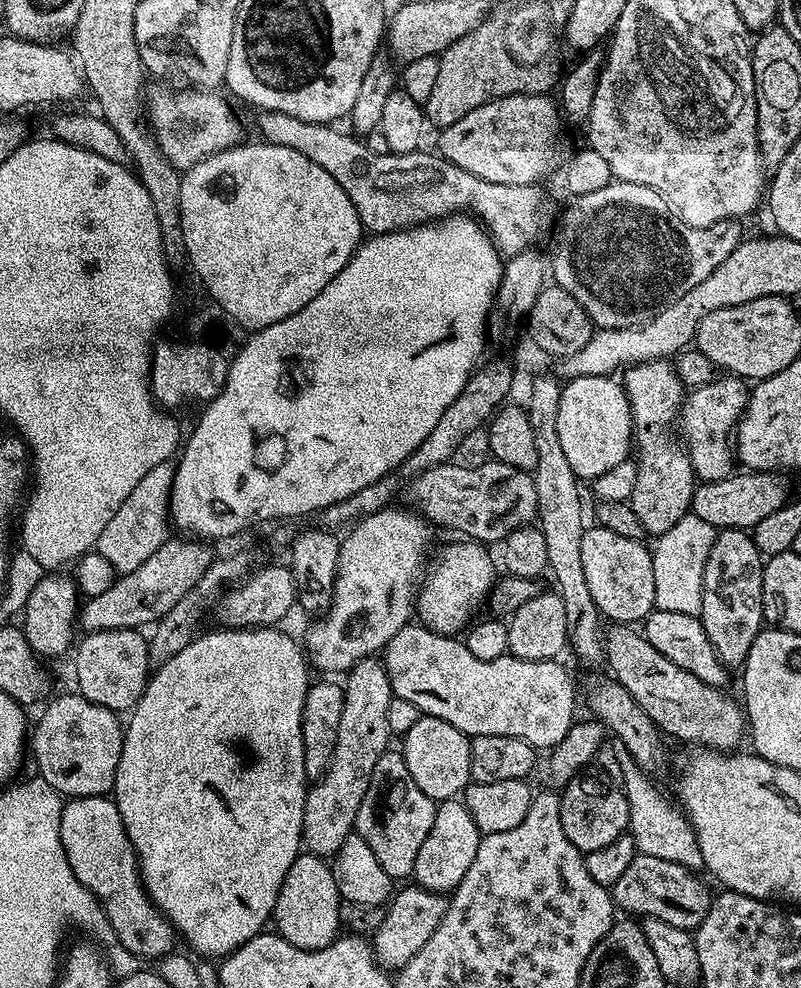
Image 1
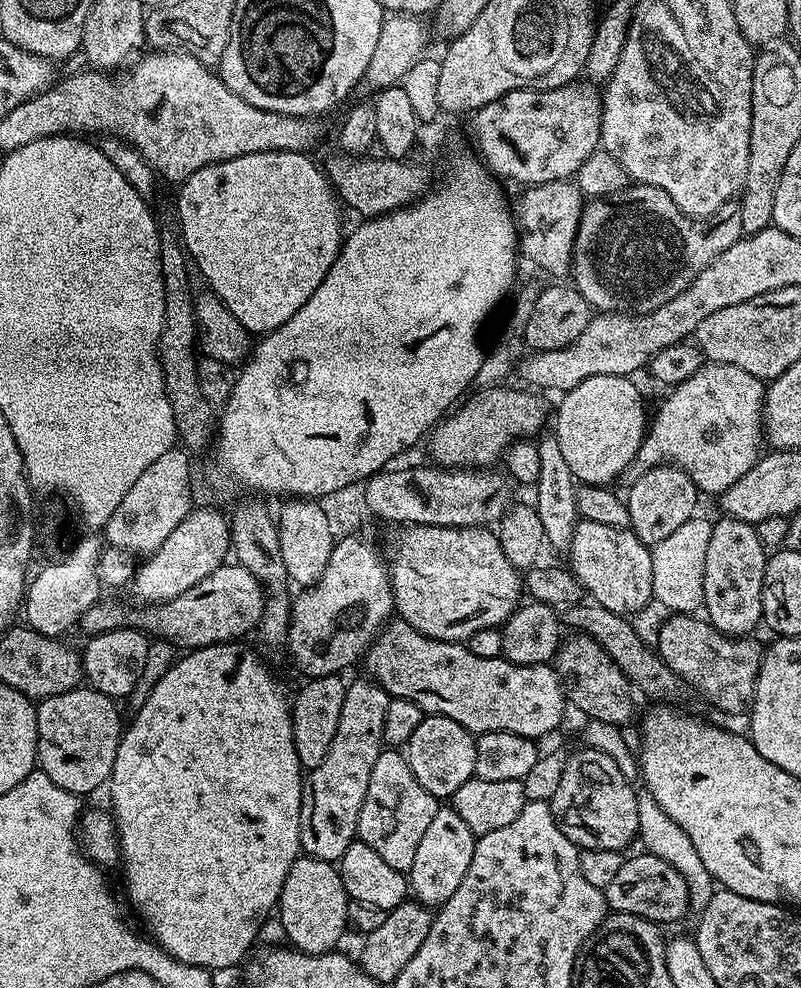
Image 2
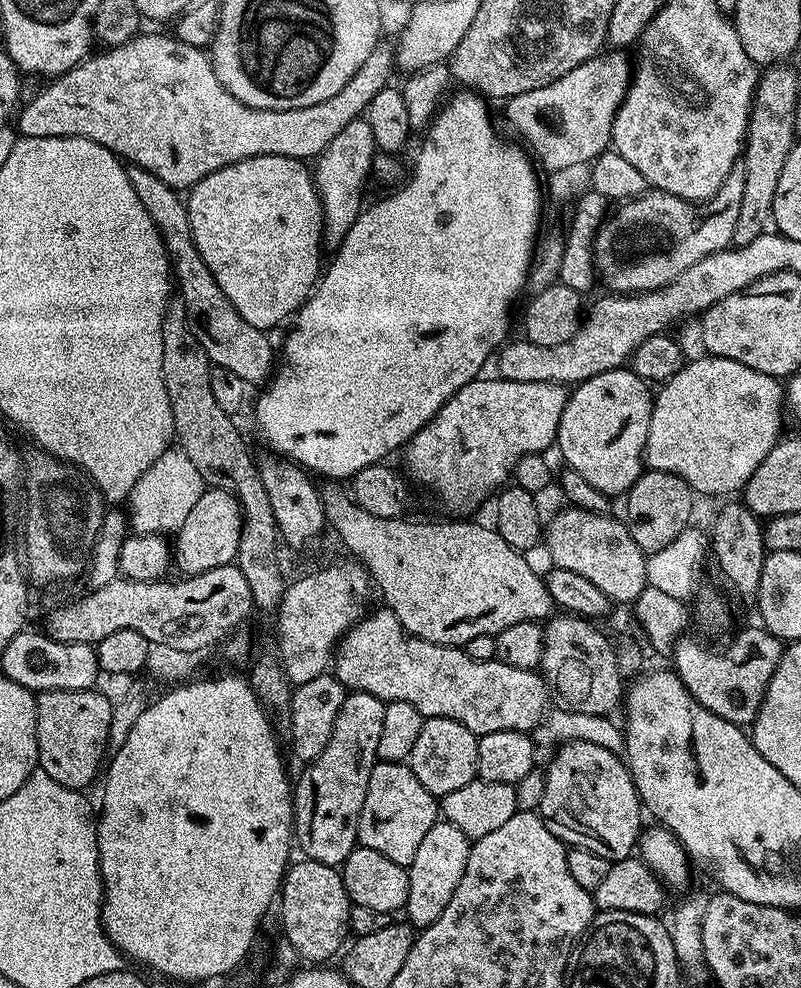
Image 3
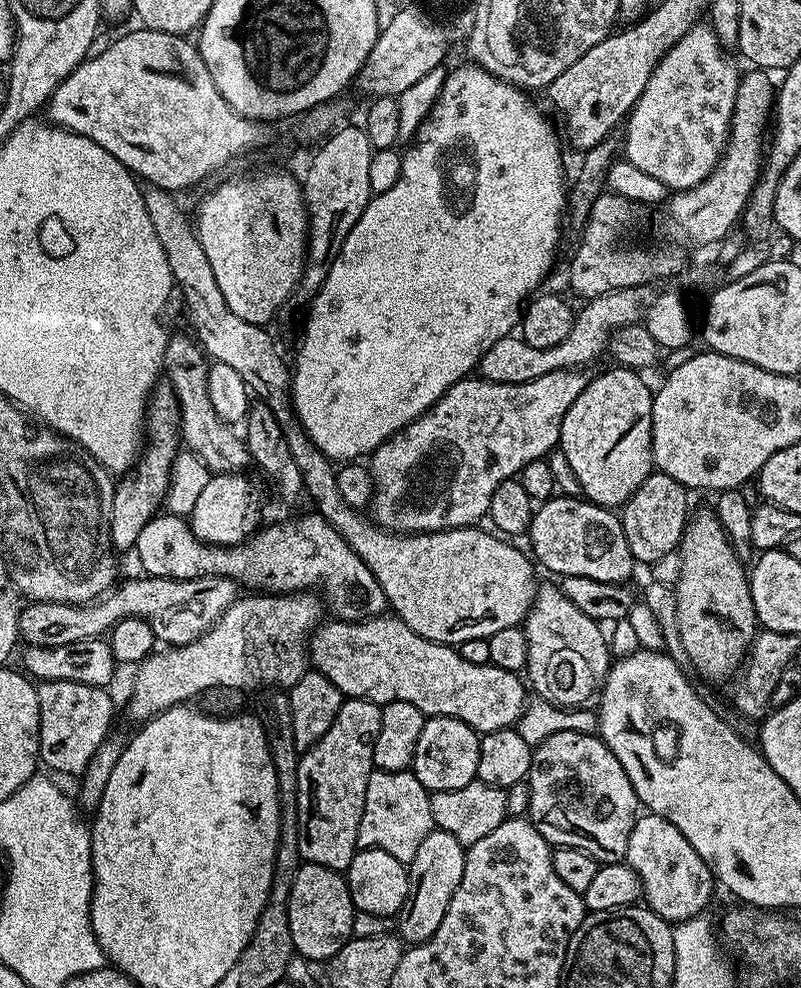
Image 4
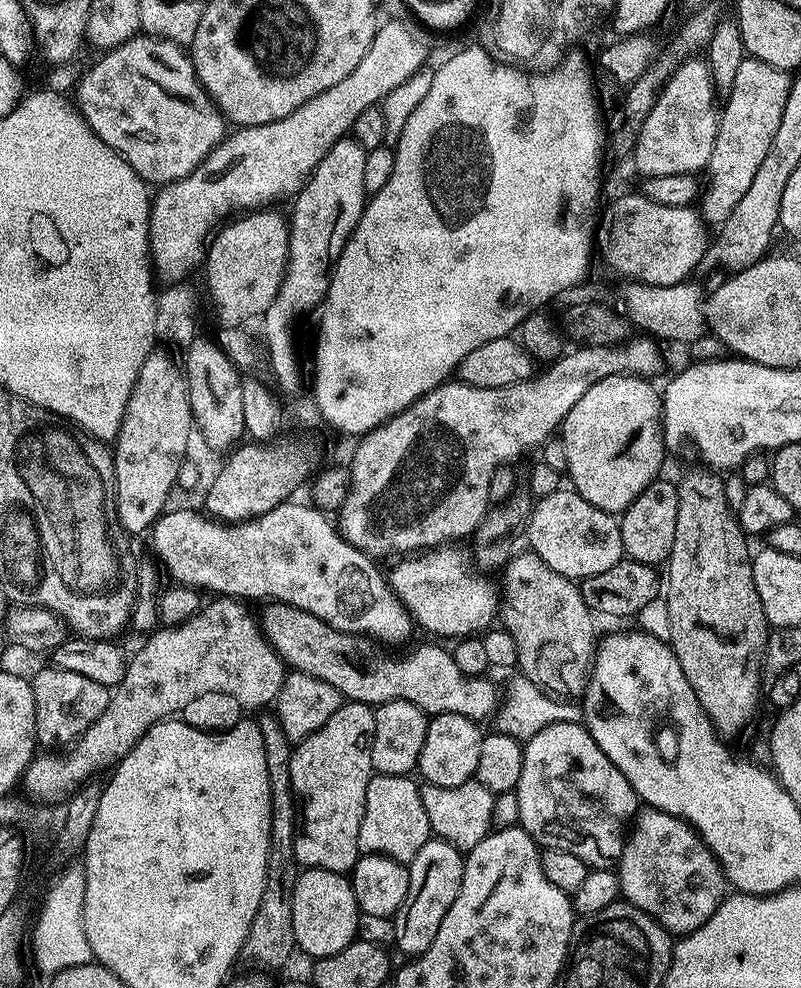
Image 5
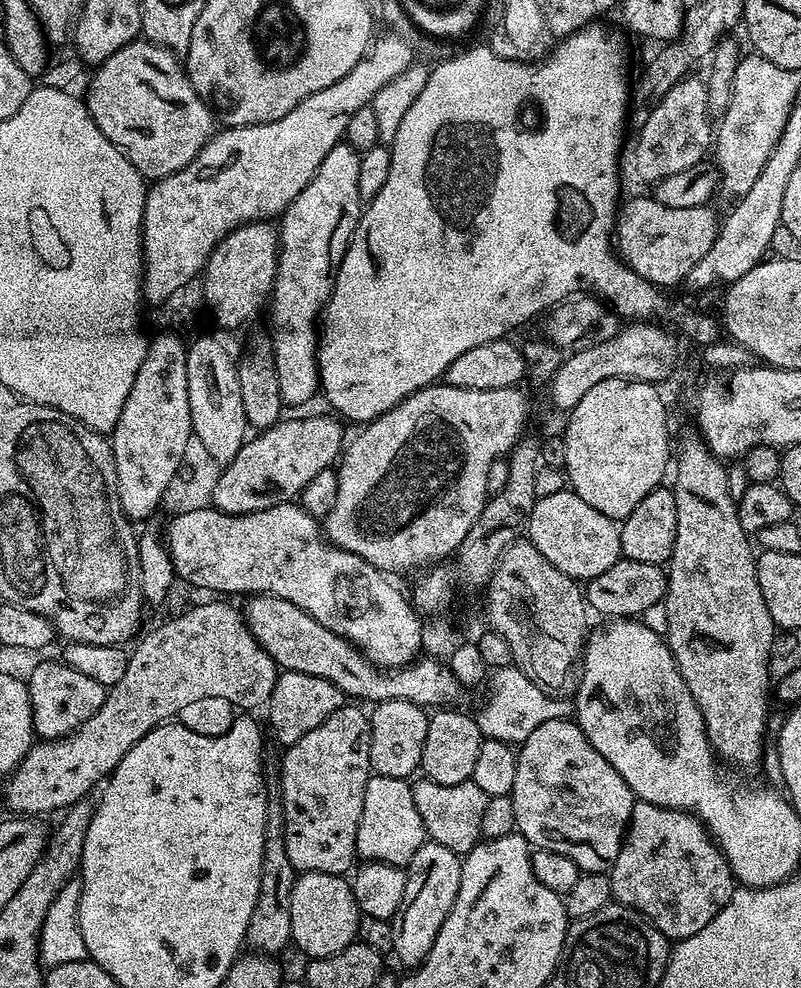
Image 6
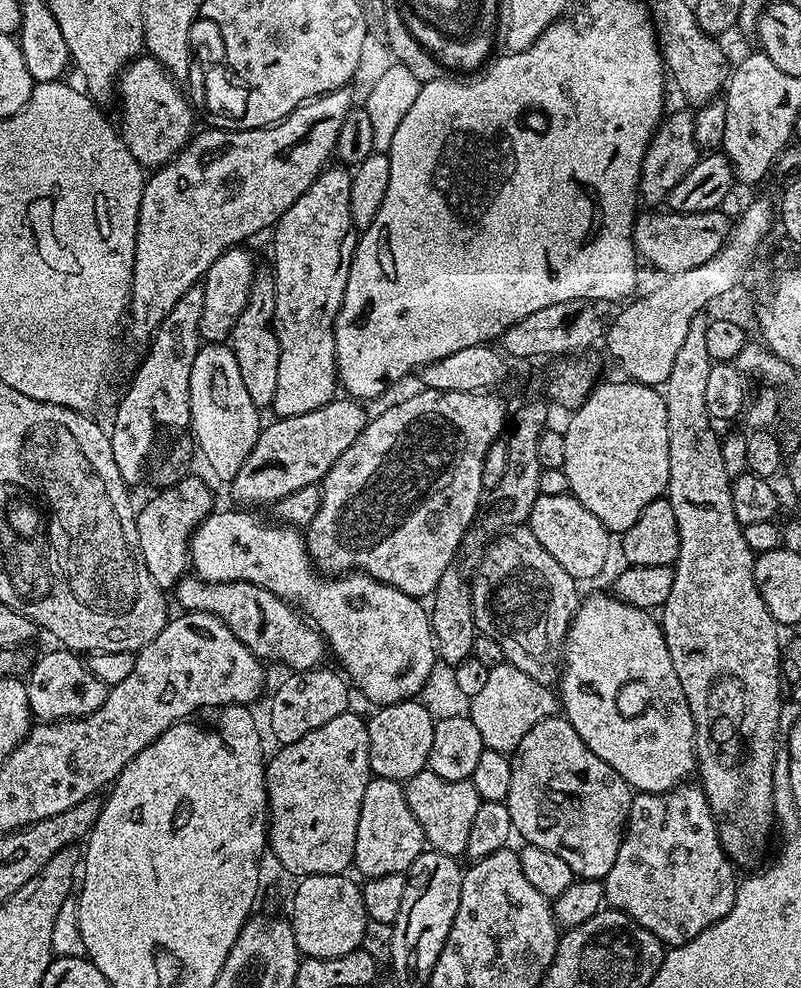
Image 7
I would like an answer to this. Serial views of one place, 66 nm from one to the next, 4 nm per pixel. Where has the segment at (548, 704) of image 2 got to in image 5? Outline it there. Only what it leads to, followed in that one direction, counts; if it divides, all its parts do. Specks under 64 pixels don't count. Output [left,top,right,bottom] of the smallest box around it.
[262,602,497,722]

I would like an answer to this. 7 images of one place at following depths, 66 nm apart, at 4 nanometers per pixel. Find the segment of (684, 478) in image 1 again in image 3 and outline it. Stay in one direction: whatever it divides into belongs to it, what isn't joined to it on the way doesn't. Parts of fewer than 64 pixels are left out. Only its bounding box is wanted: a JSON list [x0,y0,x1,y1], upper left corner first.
[626,470,694,554]

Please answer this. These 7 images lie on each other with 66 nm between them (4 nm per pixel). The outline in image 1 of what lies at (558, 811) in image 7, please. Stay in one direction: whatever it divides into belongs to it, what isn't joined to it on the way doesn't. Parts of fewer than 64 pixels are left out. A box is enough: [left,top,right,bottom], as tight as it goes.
[559,775,630,854]

